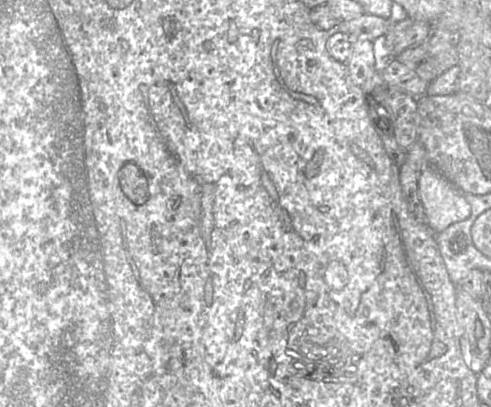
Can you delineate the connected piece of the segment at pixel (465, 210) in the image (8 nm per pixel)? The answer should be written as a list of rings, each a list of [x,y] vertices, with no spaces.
[[[432,167],[422,171],[418,190],[424,207],[425,223],[436,235],[471,215],[471,206],[464,193]]]

